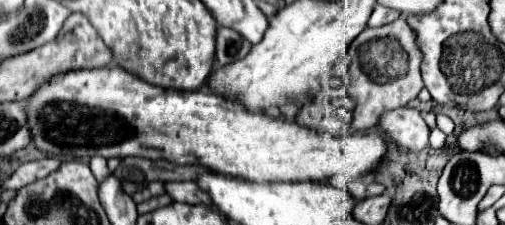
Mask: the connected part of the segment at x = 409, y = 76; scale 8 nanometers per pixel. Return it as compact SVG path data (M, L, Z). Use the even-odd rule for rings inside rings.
M403 17L383 27L365 29L345 51L351 59L343 85L349 97L357 103L353 111L353 127L359 131L373 129L379 125L379 119L385 111L393 111L397 107L405 107L411 99L419 95L423 89L423 79L419 73L421 51L413 41L413 29L407 25Z

